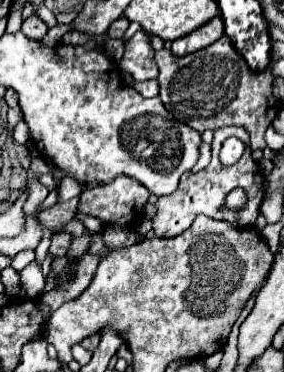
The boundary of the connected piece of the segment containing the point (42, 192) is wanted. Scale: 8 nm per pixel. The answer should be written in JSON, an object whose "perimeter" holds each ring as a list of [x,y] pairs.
{"perimeter":[[[34,178],[29,179],[27,182],[27,187],[29,188],[29,197],[23,206],[23,210],[26,215],[29,215],[42,204],[42,202],[48,196],[49,190],[47,187],[41,186],[41,184]]]}

